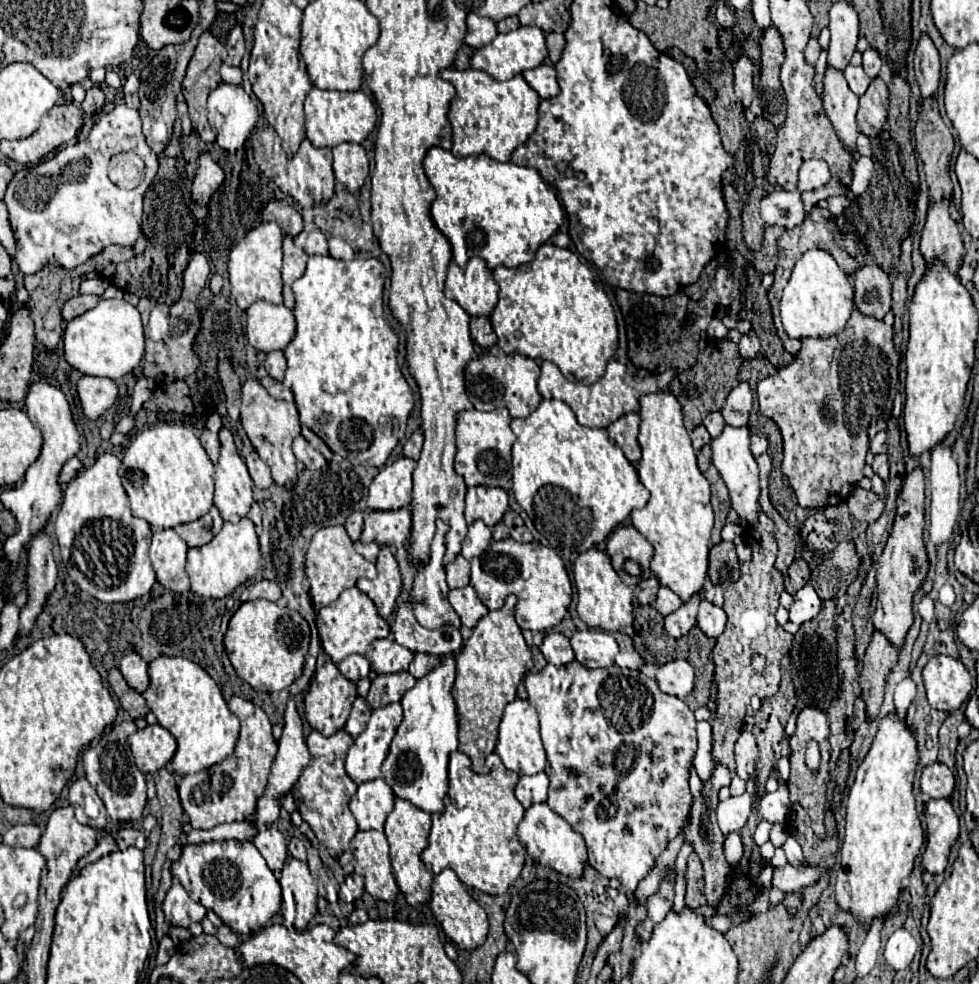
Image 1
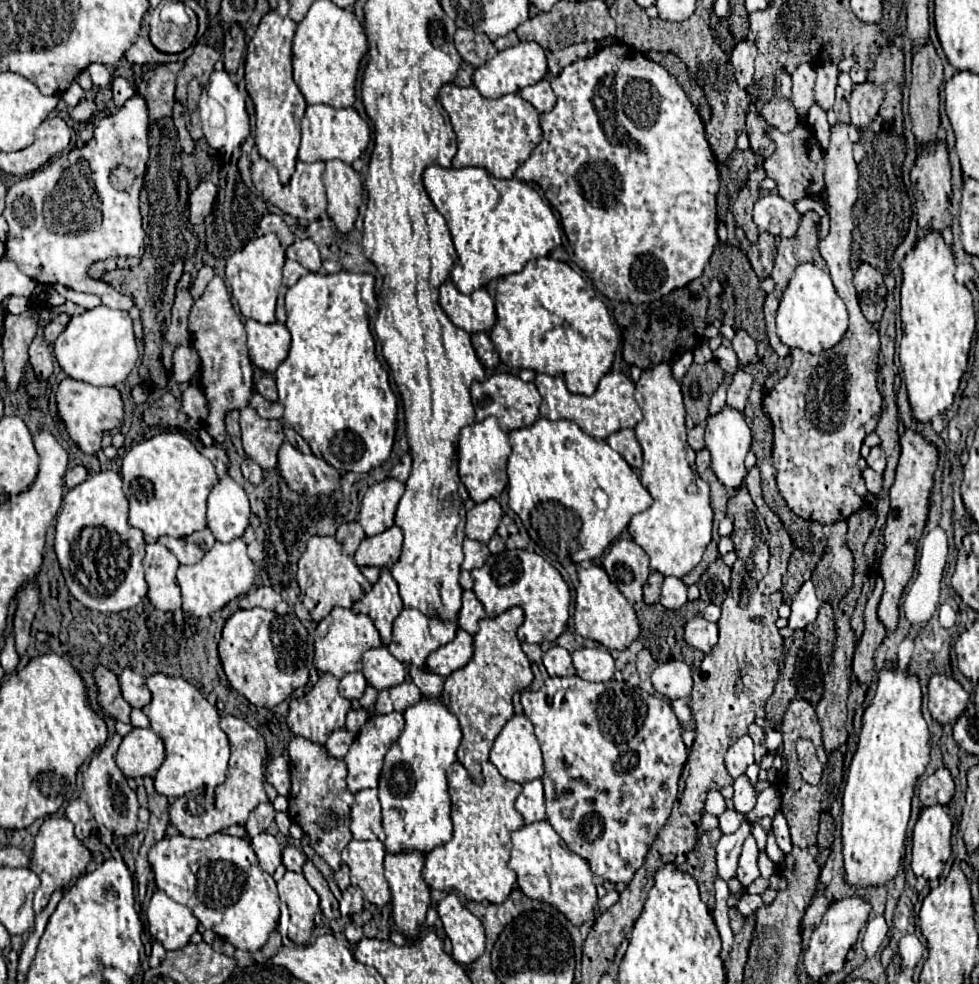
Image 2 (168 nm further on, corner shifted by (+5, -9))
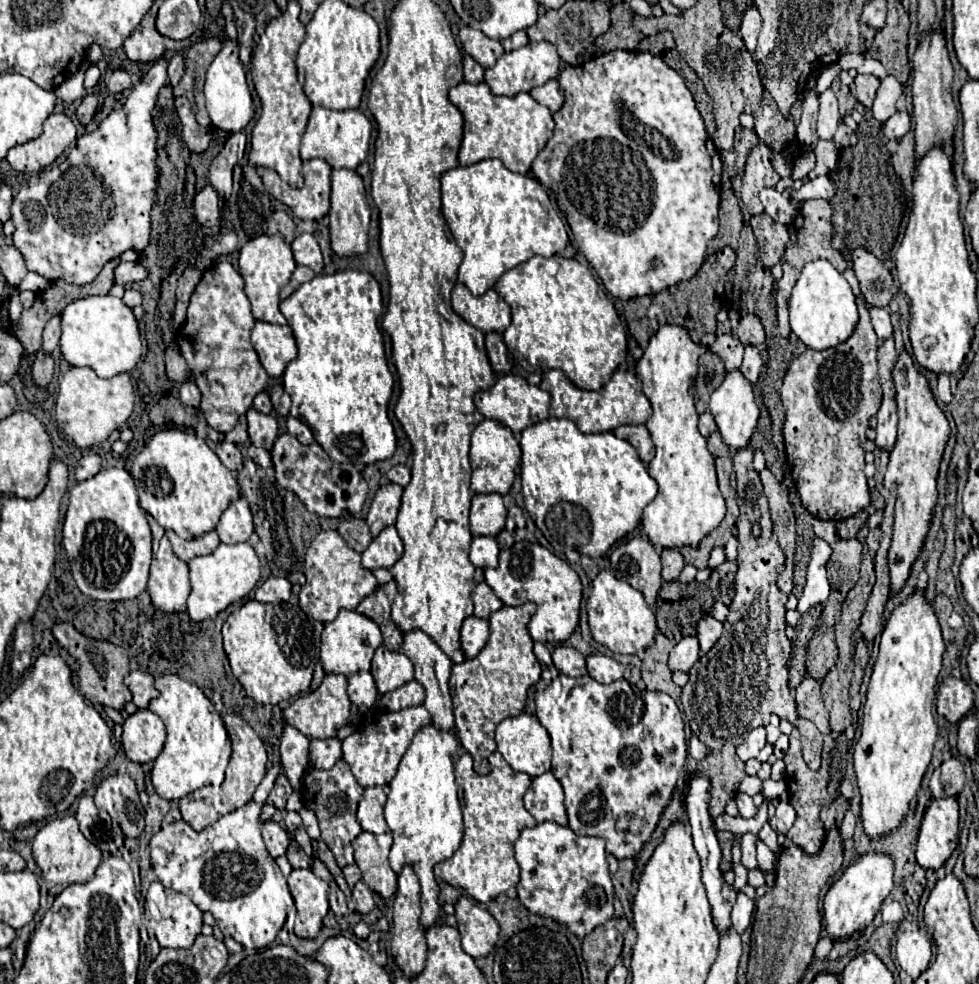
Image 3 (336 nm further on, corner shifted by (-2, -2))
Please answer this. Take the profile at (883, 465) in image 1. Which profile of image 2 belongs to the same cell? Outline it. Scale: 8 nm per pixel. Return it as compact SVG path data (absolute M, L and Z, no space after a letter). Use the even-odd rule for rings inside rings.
M873 447L873 449L871 449L871 453L869 453L869 457L867 457L867 465L869 465L875 473L883 475L883 471L885 471L885 453L883 453L881 447Z

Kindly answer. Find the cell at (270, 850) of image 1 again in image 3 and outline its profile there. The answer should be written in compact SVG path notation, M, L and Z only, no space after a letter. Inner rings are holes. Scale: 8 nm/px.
M266 820L264 826L262 826L262 838L264 838L266 848L268 848L272 858L278 858L278 856L286 854L288 844L290 844L290 836L278 822Z

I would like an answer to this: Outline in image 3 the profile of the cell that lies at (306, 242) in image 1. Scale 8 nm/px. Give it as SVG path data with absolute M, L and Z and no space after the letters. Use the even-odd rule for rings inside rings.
M298 234L292 242L292 252L294 252L296 264L308 266L316 274L322 274L322 268L324 268L322 254L320 254L320 246L312 234Z

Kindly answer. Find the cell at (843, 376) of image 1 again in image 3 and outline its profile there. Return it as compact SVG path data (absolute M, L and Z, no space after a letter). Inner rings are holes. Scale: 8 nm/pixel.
M858 300L858 310L860 310L860 322L852 332L852 336L846 342L828 348L824 352L808 348L790 364L780 388L780 398L786 412L784 444L792 478L802 498L802 506L820 520L844 520L868 508L870 504L868 480L864 476L862 442L866 442L866 428L870 416L874 416L880 408L882 392L880 392L880 380L876 376L876 334L870 324L868 308L860 300Z

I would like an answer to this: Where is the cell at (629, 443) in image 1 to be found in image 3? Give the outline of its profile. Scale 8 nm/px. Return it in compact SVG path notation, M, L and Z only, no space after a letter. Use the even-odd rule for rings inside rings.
M618 426L614 434L622 440L628 440L640 454L640 460L648 464L654 458L654 444L646 426Z

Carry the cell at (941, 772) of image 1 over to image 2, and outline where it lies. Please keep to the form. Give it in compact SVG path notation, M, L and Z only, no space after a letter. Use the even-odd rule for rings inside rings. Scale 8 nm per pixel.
M941 767L933 775L925 777L919 785L919 799L925 807L931 805L947 805L955 793L955 783L951 773Z

